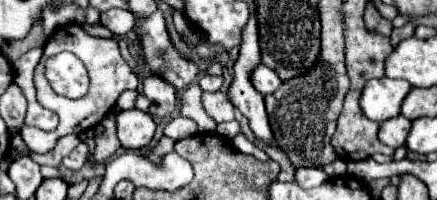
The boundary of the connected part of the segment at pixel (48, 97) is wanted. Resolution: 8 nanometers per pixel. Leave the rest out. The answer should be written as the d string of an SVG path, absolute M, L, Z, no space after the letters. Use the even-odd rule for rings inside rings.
M70 23L70 25L64 25L60 27L50 39L48 43L44 45L44 55L40 59L40 63L36 65L36 73L34 73L34 85L36 85L36 99L42 107L54 111L58 117L60 117L60 125L46 133L46 131L40 131L36 127L26 126L20 129L20 135L24 139L24 143L34 151L34 153L46 153L50 151L56 141L68 133L74 133L76 129L80 131L86 131L86 129L92 129L94 125L98 125L104 115L108 115L108 111L114 107L118 95L126 89L136 89L138 87L138 77L130 71L130 67L126 65L126 61L122 59L120 55L120 49L118 49L118 43L114 39L102 39L102 37L94 37L94 35L88 35L80 25L76 23ZM60 51L70 51L74 53L88 69L88 75L90 75L90 91L86 93L86 97L82 97L77 100L71 100L66 97L59 96L54 92L52 87L48 85L45 77L44 64L48 57L60 53Z

